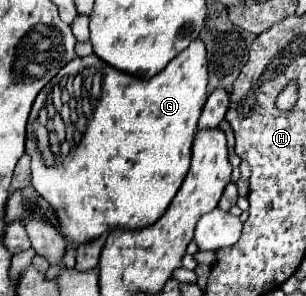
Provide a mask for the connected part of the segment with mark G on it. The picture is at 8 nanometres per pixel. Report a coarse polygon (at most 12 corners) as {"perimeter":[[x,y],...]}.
{"perimeter":[[199,39],[149,81],[103,77],[83,139],[33,189],[65,247],[149,227],[189,171],[207,99]]}

